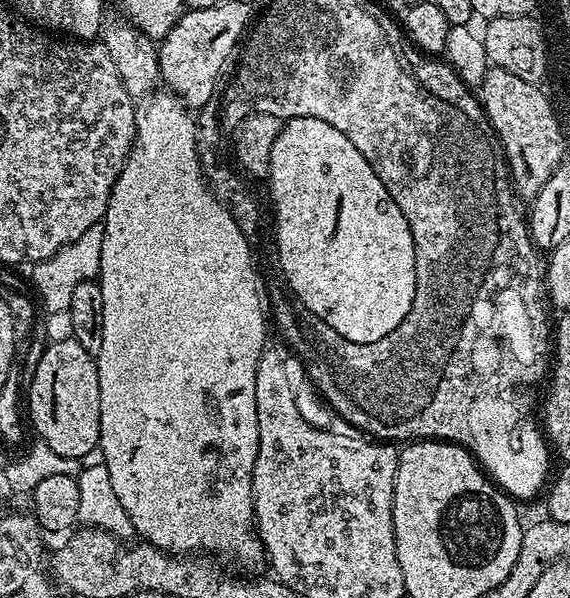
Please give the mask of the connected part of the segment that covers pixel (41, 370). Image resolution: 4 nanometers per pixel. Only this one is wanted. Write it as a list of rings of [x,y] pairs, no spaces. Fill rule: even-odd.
[[[68,339],[67,341],[59,341],[58,343],[49,343],[39,357],[38,363],[35,365],[35,369],[31,372],[31,378],[33,379],[29,383],[29,411],[27,407],[27,415],[33,418],[33,427],[38,431],[37,435],[39,439],[46,442],[47,445],[59,453],[62,457],[75,458],[78,460],[84,460],[84,455],[89,455],[98,450],[101,442],[101,398],[99,397],[99,373],[97,372],[97,361],[96,358],[91,354],[87,353],[87,349],[83,349],[83,345],[79,345],[79,341],[74,339]]]

